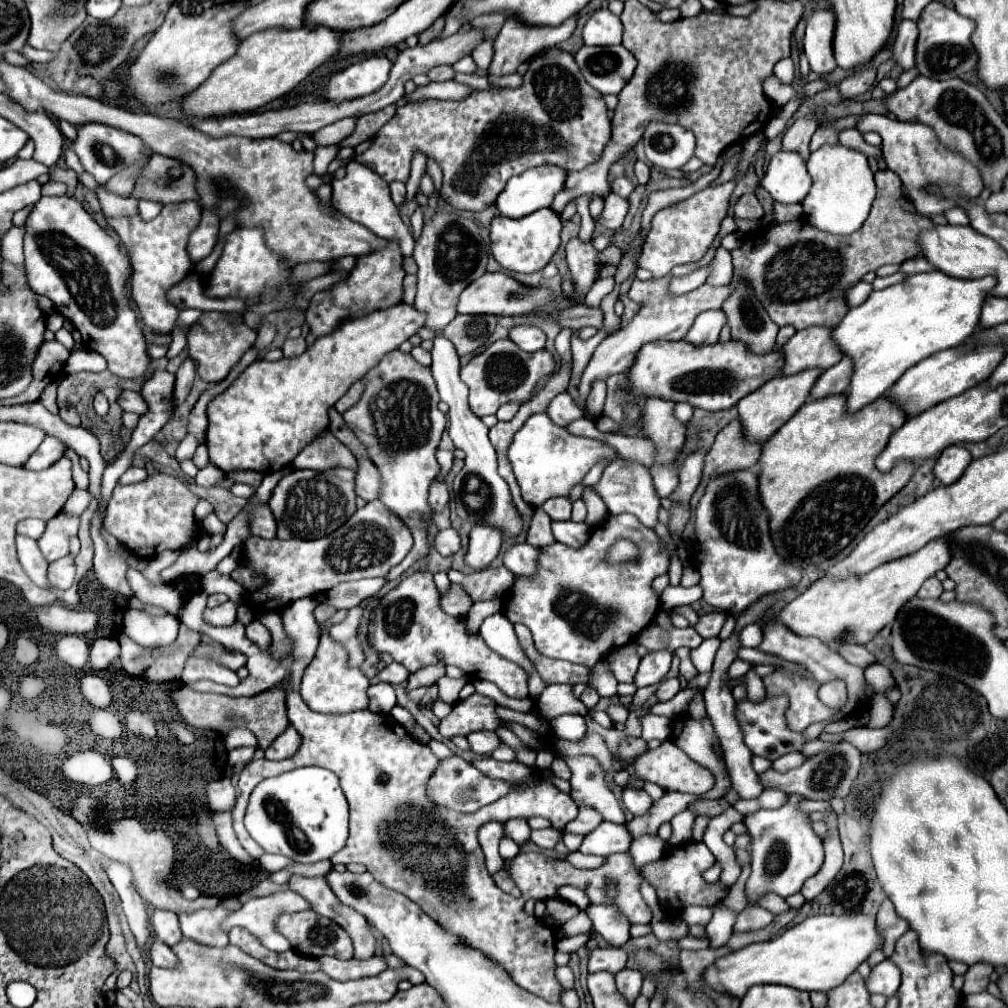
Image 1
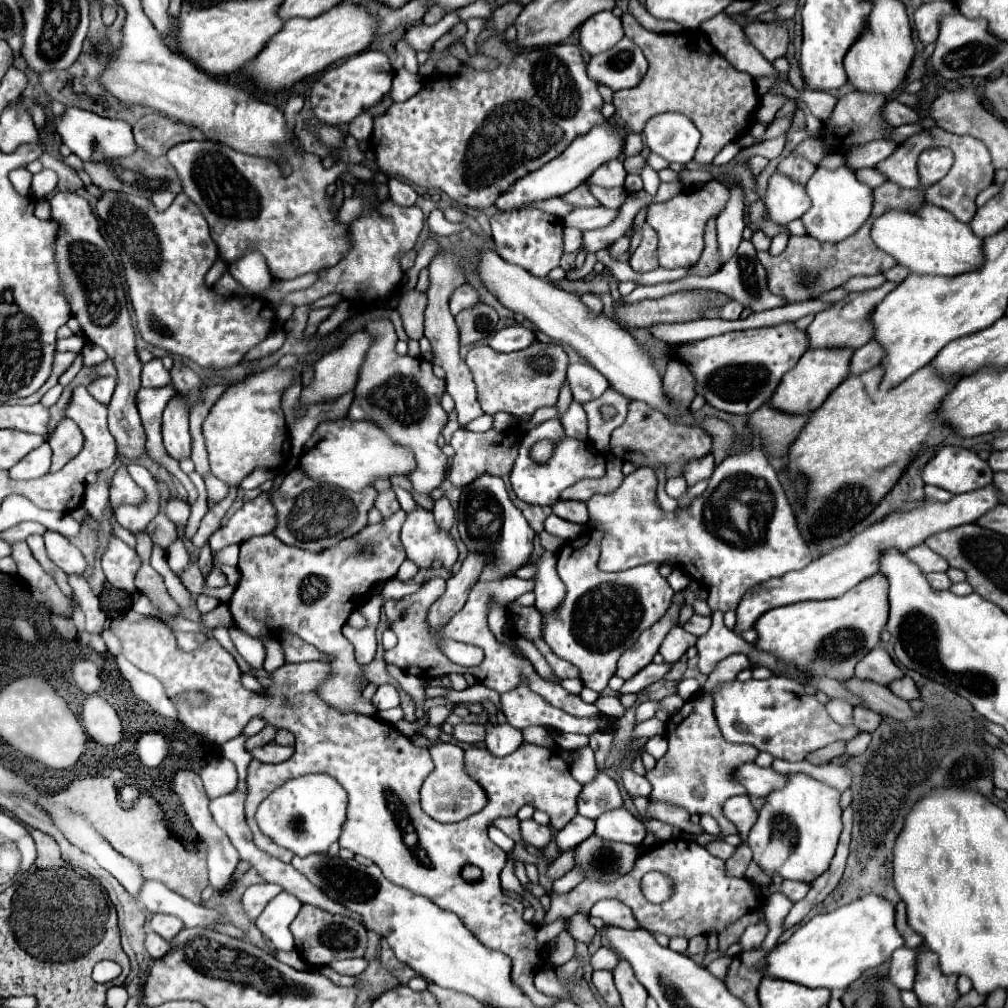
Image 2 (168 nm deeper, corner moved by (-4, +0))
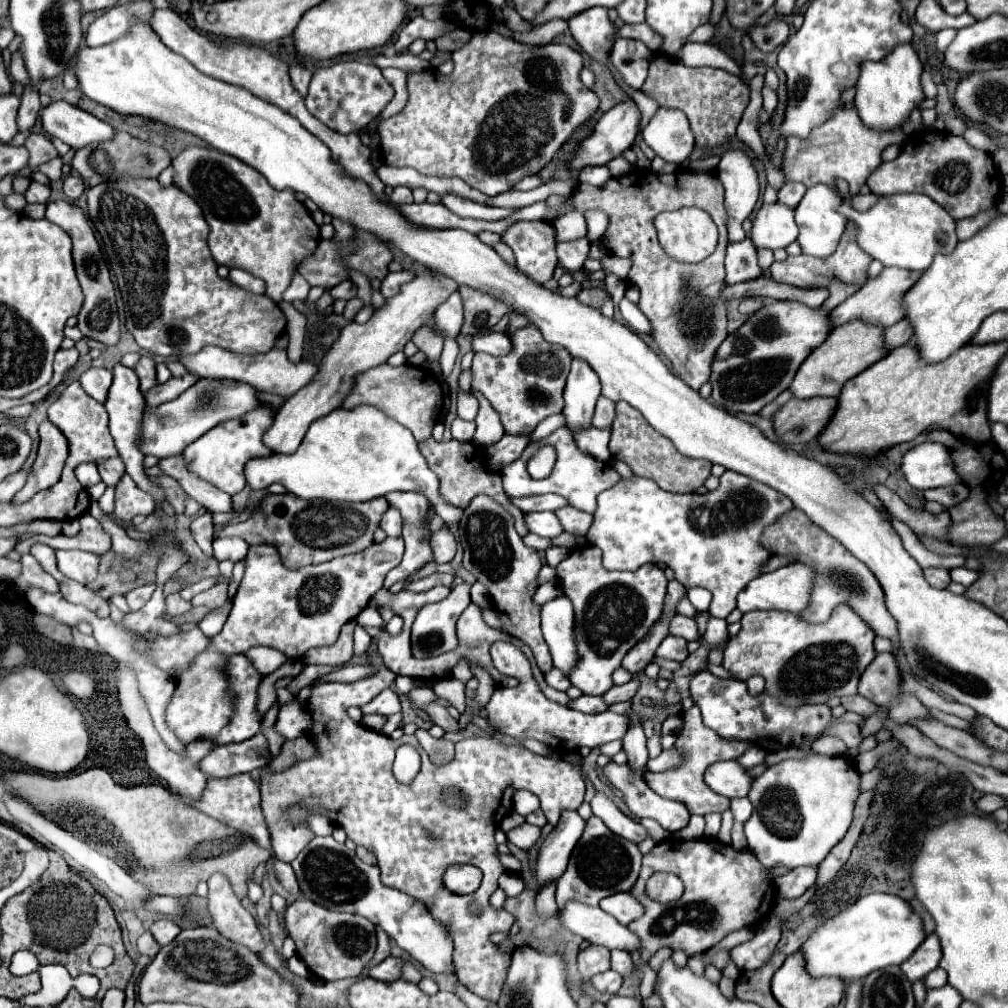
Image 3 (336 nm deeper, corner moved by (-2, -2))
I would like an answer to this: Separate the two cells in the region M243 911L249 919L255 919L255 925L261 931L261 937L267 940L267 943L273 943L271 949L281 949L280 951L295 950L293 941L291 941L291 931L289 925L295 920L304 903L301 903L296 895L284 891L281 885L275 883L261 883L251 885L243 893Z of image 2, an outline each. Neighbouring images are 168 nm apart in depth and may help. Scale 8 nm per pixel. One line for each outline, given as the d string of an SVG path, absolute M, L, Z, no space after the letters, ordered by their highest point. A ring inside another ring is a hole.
M261 883L257 885L251 885L243 893L243 911L249 919L257 920L257 917L261 915L263 909L267 906L267 903L276 897L277 894L283 891L281 885L275 883Z
M284 890L267 903L261 915L255 920L255 925L261 931L261 937L269 944L270 941L273 943L271 949L295 950L289 925L303 907L304 903L301 903L296 895Z

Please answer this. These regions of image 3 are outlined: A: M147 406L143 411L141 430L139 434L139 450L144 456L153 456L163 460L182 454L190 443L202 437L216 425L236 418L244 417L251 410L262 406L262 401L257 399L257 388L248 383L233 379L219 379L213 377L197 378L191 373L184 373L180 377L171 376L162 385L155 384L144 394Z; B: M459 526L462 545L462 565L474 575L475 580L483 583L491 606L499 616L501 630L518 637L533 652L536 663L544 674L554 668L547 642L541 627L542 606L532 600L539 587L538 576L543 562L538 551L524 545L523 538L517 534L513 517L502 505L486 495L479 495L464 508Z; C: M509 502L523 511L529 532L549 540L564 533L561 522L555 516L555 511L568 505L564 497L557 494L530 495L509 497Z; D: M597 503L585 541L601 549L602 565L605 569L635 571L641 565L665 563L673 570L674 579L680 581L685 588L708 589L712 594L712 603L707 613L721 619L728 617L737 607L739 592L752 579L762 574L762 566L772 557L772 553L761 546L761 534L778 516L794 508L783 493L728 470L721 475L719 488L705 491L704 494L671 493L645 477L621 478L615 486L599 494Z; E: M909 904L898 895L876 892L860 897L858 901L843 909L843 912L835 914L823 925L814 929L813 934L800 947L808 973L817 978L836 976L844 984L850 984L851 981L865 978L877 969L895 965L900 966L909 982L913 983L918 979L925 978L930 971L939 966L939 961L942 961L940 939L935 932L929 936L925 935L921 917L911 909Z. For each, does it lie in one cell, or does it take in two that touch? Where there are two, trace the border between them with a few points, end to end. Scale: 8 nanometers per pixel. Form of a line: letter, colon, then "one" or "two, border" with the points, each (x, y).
A: two, border (198, 378), (175, 398), (156, 405), (147, 405)
B: one
C: two, border (554, 512), (533, 510), (524, 514)
D: one
E: two, border (927, 935), (913, 951), (899, 965)

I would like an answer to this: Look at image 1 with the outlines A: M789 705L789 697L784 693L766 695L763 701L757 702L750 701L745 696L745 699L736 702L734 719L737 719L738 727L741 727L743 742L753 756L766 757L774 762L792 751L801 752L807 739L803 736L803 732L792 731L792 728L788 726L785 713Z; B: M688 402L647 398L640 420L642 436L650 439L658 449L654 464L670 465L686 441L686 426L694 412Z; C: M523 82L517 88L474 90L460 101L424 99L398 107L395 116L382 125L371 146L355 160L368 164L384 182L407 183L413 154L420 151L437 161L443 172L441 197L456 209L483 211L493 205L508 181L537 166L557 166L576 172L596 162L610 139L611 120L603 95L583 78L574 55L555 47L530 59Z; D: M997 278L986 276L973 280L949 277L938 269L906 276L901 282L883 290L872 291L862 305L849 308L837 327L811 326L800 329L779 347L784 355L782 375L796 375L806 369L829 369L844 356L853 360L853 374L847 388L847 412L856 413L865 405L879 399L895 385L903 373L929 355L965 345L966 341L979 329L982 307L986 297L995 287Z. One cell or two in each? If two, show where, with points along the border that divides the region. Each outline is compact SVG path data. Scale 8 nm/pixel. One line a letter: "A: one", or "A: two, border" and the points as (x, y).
A: one
B: two, border (675, 402), (672, 407), (673, 413), (686, 425)
C: one
D: two, border (833, 328), (831, 338), (835, 346), (844, 355)

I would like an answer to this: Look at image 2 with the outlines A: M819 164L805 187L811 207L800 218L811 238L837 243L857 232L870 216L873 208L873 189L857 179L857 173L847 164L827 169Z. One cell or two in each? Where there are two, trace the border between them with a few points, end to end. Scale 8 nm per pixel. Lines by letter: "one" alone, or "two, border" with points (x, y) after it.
A: one

